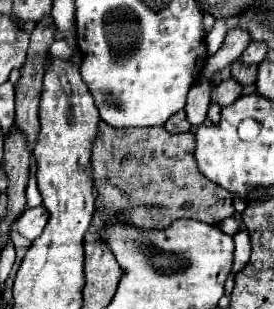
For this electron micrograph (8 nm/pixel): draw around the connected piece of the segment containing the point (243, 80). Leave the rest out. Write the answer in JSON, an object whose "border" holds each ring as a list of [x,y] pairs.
{"border":[[[235,61],[231,65],[231,73],[243,87],[247,87],[247,85],[253,85],[257,79],[257,65],[243,65],[243,63]]]}

